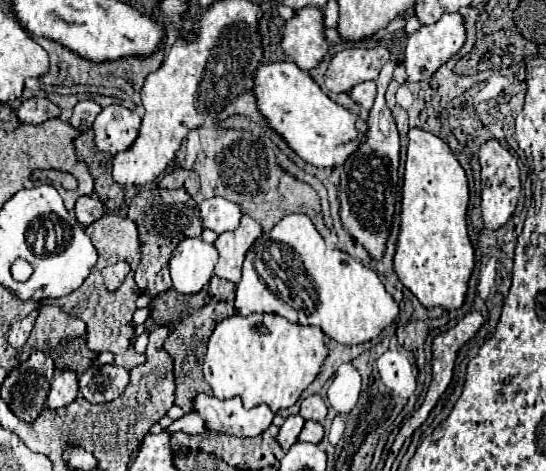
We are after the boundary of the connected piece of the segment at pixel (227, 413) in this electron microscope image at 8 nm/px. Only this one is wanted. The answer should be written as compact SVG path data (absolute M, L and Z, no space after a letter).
M201 393L193 399L193 409L205 419L211 431L235 437L257 437L273 421L273 411L267 405L245 409L239 397L221 401Z

